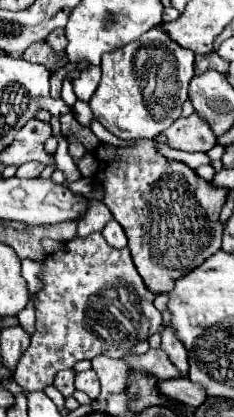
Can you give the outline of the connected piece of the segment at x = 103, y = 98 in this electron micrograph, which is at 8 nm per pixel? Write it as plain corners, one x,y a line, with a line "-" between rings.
159,26
145,32
143,42
125,44
125,48
111,52
101,62
103,78
89,100
93,118
123,140
161,136
181,116
189,80
193,78
193,60
193,52
173,44

